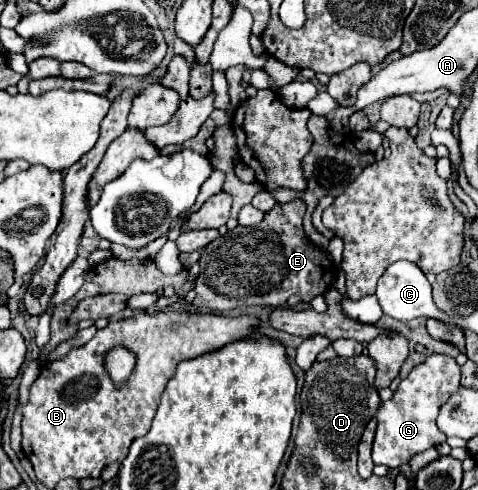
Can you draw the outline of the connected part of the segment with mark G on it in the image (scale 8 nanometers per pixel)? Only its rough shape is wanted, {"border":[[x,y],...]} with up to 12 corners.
{"border":[[453,358],[415,366],[377,410],[371,454],[393,470],[445,442],[441,404],[461,388]]}

